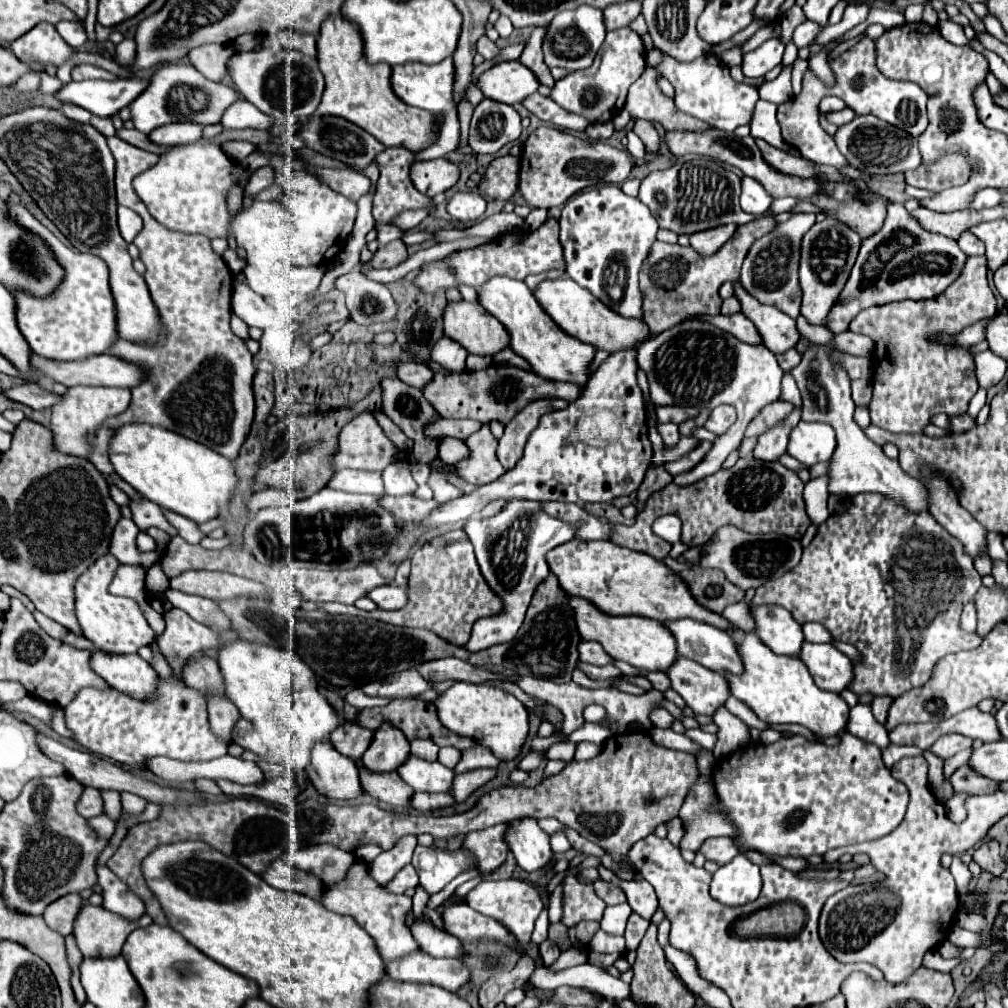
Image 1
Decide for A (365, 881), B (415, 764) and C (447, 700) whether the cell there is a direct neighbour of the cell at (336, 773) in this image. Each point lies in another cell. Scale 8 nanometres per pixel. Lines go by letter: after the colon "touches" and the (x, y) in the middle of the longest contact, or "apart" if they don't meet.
A: apart
B: apart
C: apart

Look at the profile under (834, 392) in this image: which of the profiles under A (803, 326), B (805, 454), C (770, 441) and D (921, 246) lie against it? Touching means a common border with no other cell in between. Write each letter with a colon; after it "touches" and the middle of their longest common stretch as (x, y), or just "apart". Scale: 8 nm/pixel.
A: touches (821, 342)
B: touches (833, 430)
C: touches (801, 412)
D: touches (840, 331)

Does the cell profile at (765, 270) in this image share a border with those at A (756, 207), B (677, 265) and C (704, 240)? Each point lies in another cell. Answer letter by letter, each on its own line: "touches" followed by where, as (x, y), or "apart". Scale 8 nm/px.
A: apart
B: touches (749, 250)
C: apart

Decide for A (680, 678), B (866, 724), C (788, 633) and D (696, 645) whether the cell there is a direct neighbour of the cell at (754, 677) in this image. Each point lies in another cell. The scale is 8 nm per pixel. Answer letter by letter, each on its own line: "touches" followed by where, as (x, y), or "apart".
A: touches (729, 687)
B: touches (848, 720)
C: touches (771, 648)
D: touches (742, 661)

